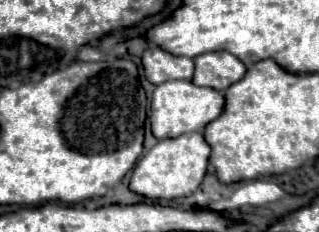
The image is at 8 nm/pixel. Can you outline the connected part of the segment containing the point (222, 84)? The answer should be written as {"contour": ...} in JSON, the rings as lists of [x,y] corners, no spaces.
{"contour":[[[209,52],[195,58],[193,84],[209,86],[219,92],[225,92],[231,84],[239,82],[245,76],[245,64],[229,52]]]}

